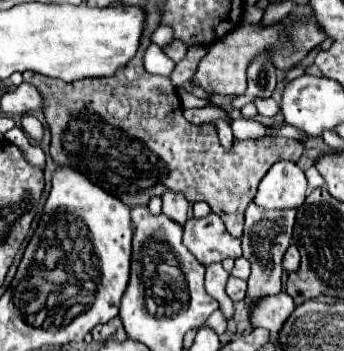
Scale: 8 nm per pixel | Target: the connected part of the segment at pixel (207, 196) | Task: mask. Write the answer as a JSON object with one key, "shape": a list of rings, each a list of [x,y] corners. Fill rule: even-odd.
{"shape":[[[145,32],[141,40],[141,50],[131,60],[127,70],[119,72],[111,80],[81,80],[73,84],[65,84],[53,78],[43,78],[43,74],[23,74],[23,80],[37,86],[37,90],[45,98],[45,118],[51,124],[51,158],[57,166],[75,166],[75,170],[83,172],[89,180],[93,180],[99,188],[107,190],[111,196],[119,198],[129,208],[147,206],[153,196],[161,196],[167,188],[173,192],[181,192],[189,202],[205,200],[215,214],[225,222],[227,230],[241,238],[243,234],[243,214],[247,204],[253,200],[261,178],[267,170],[279,160],[297,162],[303,154],[303,144],[299,140],[289,138],[257,138],[257,140],[235,140],[231,150],[225,150],[219,144],[217,128],[213,124],[195,126],[183,118],[181,100],[177,96],[171,78],[151,76],[143,68],[143,54],[151,44],[151,34]],[[111,96],[125,96],[131,100],[131,110],[127,116],[117,118],[109,112],[107,104]]]}

